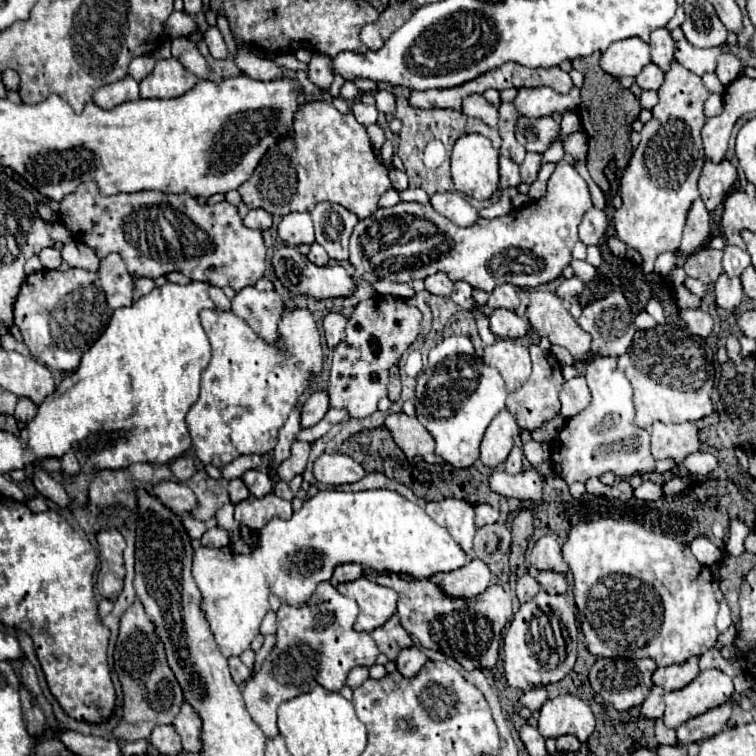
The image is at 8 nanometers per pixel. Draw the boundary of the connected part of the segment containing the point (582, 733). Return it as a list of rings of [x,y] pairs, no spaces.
[[[556,696],[542,704],[538,730],[544,738],[574,734],[578,740],[586,742],[594,730],[594,714],[590,706],[576,696]]]

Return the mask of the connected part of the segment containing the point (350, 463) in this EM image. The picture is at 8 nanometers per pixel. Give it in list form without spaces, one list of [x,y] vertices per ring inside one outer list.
[[[322,454],[314,462],[314,478],[328,486],[358,482],[366,476],[364,468],[344,454]]]

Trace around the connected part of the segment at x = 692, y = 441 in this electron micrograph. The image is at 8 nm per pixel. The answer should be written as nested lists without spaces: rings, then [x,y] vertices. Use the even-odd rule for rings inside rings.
[[[692,422],[684,424],[662,424],[652,426],[652,456],[654,458],[674,458],[682,460],[684,456],[698,452],[702,442],[698,440],[698,426]]]

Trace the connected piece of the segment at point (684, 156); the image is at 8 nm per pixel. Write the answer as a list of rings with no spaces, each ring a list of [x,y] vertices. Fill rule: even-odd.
[[[674,60],[658,96],[660,102],[652,108],[652,120],[644,124],[642,140],[622,172],[622,206],[614,212],[616,236],[642,256],[642,270],[646,274],[654,270],[658,254],[678,250],[690,206],[700,196],[696,188],[704,164],[700,130],[706,122],[702,106],[710,92],[698,74]]]

